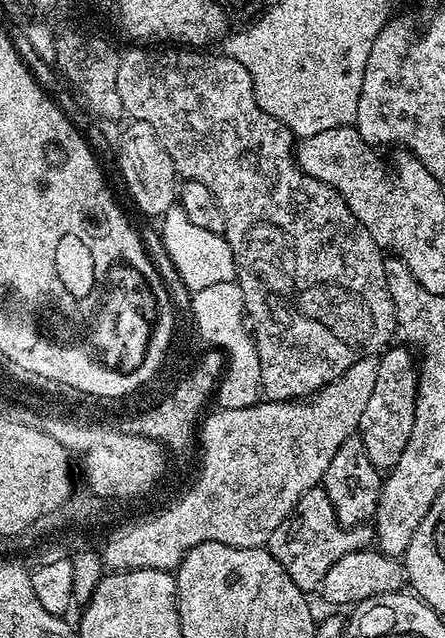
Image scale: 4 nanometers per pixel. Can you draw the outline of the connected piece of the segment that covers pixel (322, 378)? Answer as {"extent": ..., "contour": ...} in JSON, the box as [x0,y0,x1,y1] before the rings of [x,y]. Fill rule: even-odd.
{"extent":[117,47,396,401],"contour":[[[191,47],[151,48],[155,49],[126,50],[124,48],[119,54],[117,95],[121,95],[123,113],[126,116],[129,115],[128,118],[131,121],[144,121],[149,123],[149,127],[153,127],[157,139],[161,139],[161,147],[165,147],[165,151],[169,151],[169,159],[173,159],[175,172],[183,181],[205,183],[205,187],[209,187],[209,191],[213,191],[213,199],[217,199],[217,207],[221,207],[221,215],[225,219],[222,236],[226,237],[229,247],[233,251],[235,265],[257,271],[271,287],[305,287],[305,285],[317,283],[317,295],[325,295],[325,299],[329,299],[329,305],[243,305],[243,316],[251,339],[255,342],[255,350],[259,360],[259,388],[262,396],[269,401],[290,401],[310,397],[333,378],[349,371],[349,367],[353,367],[353,363],[357,363],[357,359],[378,354],[390,342],[387,340],[391,336],[393,338],[396,336],[395,308],[387,286],[389,265],[388,262],[383,262],[384,250],[379,248],[373,235],[369,235],[369,231],[359,222],[357,215],[353,215],[353,211],[349,211],[347,200],[337,190],[313,179],[304,169],[299,168],[295,134],[291,132],[288,125],[266,113],[256,103],[253,79],[244,65],[237,63],[237,59],[220,55],[218,52],[215,54],[207,53],[211,51],[196,51]]]}

